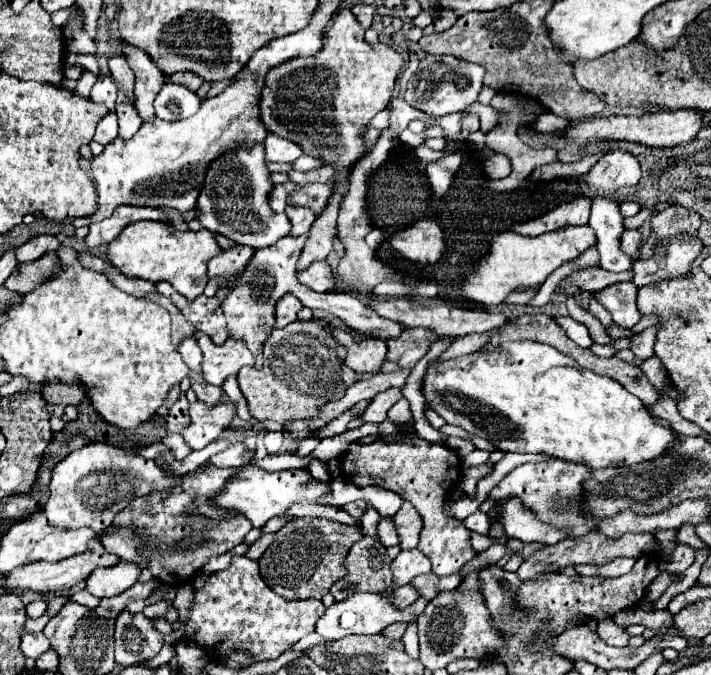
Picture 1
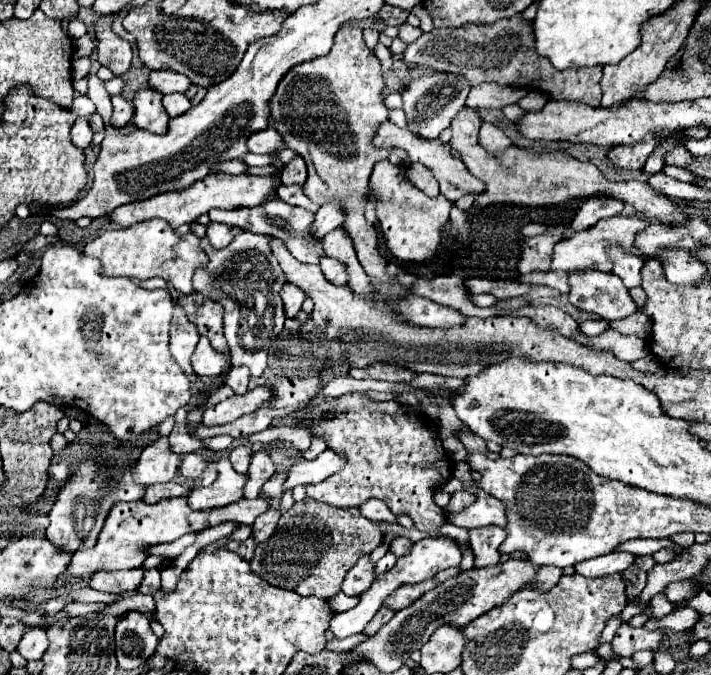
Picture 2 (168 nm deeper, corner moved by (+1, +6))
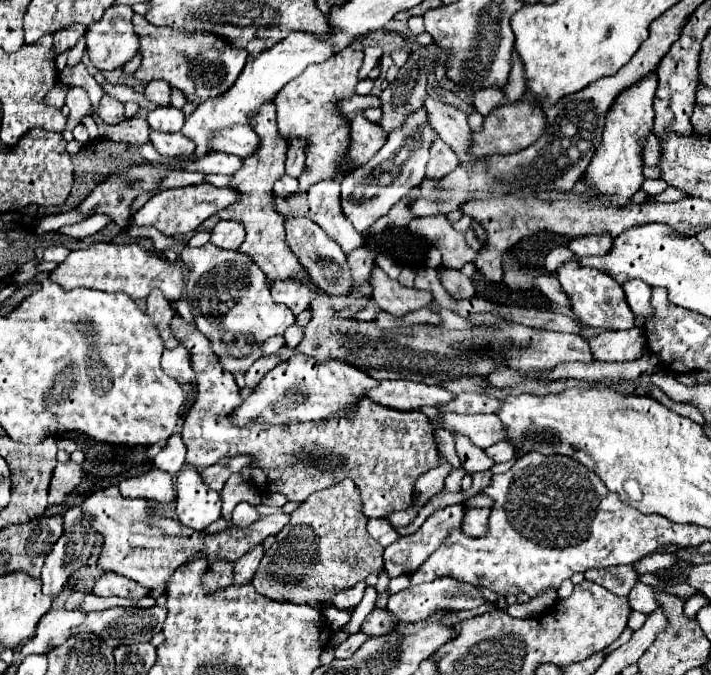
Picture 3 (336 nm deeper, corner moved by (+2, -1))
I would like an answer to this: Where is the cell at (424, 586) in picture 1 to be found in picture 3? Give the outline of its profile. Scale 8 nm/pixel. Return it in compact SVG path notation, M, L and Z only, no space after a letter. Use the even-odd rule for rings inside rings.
M375 607L367 619L363 621L361 625L361 631L365 631L369 637L377 637L377 635L383 635L387 633L389 629L393 627L393 615L389 609L379 609Z

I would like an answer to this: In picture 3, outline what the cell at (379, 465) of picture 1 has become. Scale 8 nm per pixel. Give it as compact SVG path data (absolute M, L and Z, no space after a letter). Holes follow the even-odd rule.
M175 317L171 323L171 329L179 337L181 345L187 347L187 351L191 353L193 369L197 373L197 387L199 387L199 397L195 399L193 407L189 409L185 423L183 423L183 431L181 431L183 443L187 447L187 463L191 463L195 467L209 467L225 455L235 457L241 453L251 453L255 457L255 463L251 465L255 485L261 491L279 491L289 501L297 501L297 503L303 503L317 489L331 487L333 475L337 475L337 471L341 471L339 479L349 477L359 487L361 499L363 499L363 513L367 517L389 517L395 511L407 509L411 505L415 479L439 465L437 443L435 443L433 431L429 427L429 419L423 413L419 413L419 411L391 411L389 407L383 407L383 405L371 401L369 397L359 399L351 411L341 409L335 415L321 419L321 421L299 421L299 423L289 423L289 425L267 425L267 423L263 423L263 425L251 425L251 427L231 425L227 421L227 415L235 407L241 405L239 387L235 383L233 373L229 373L221 367L217 355L213 355L213 349L209 347L209 339L205 339L205 335L201 335L201 331L197 331L195 323L187 323L181 317ZM381 413L387 413L387 415L381 417ZM325 459L331 463L333 463L333 459L343 459L343 461L335 471L333 471L333 467L329 467L327 471L317 469L315 463L323 463ZM299 463L303 463L301 465L303 467L303 473L301 473L303 479L295 471L299 467Z

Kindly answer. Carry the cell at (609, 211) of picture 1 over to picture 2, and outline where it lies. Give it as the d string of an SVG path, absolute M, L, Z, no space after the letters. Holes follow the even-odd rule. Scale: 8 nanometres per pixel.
M612 248L610 250L610 258L614 260L612 272L622 278L622 282L624 282L624 286L628 290L636 288L636 286L642 286L642 274L640 274L640 270L642 270L644 260L640 256L624 256L622 250Z

